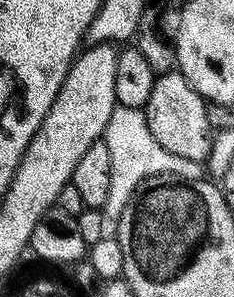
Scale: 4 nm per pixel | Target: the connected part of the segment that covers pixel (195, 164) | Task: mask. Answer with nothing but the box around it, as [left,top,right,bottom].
[102,105,206,219]

